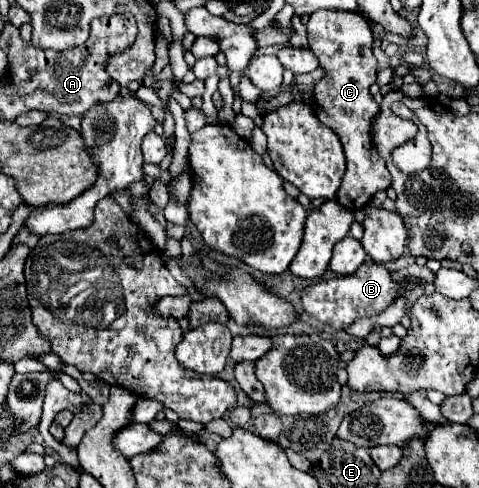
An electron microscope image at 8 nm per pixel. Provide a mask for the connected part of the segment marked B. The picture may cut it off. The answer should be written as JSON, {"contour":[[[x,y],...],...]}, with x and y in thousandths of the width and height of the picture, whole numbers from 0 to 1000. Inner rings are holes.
{"contour":[[[760,535],[752,551],[722,568],[697,568],[685,576],[656,580],[630,596],[630,625],[635,637],[651,650],[660,650],[668,662],[681,662],[697,674],[722,674],[739,658],[760,650],[785,650],[793,645],[831,605],[856,600],[868,588],[877,588],[873,568],[843,568],[843,572],[818,572],[818,559],[781,535]]]}

